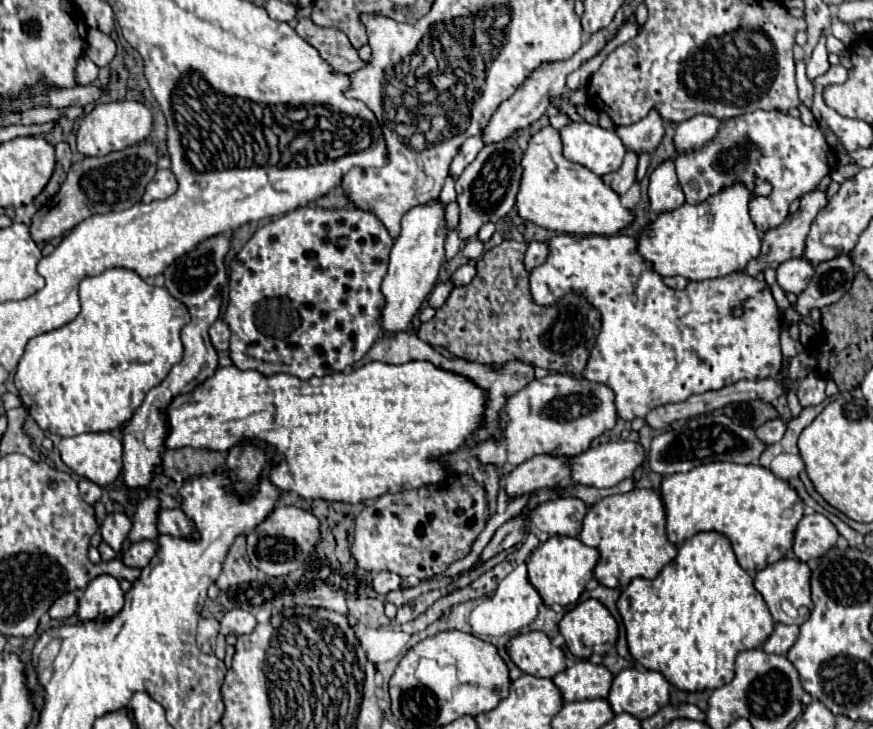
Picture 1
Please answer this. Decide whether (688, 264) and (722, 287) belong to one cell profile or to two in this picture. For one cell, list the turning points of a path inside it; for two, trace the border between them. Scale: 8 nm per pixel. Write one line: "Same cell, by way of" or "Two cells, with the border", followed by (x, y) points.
Two cells, with the border (690, 281), (701, 281), (713, 278), (720, 278), (723, 276), (728, 276), (733, 272), (741, 271)

